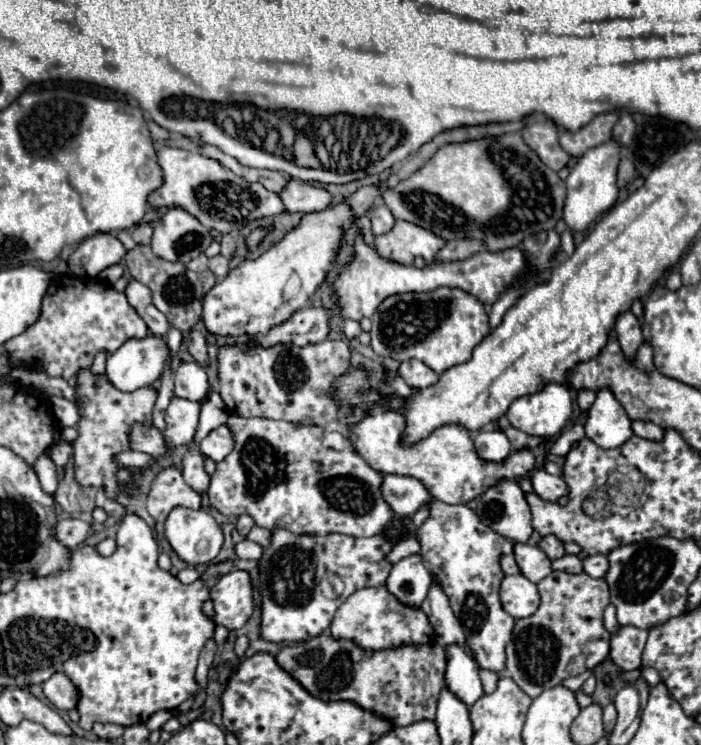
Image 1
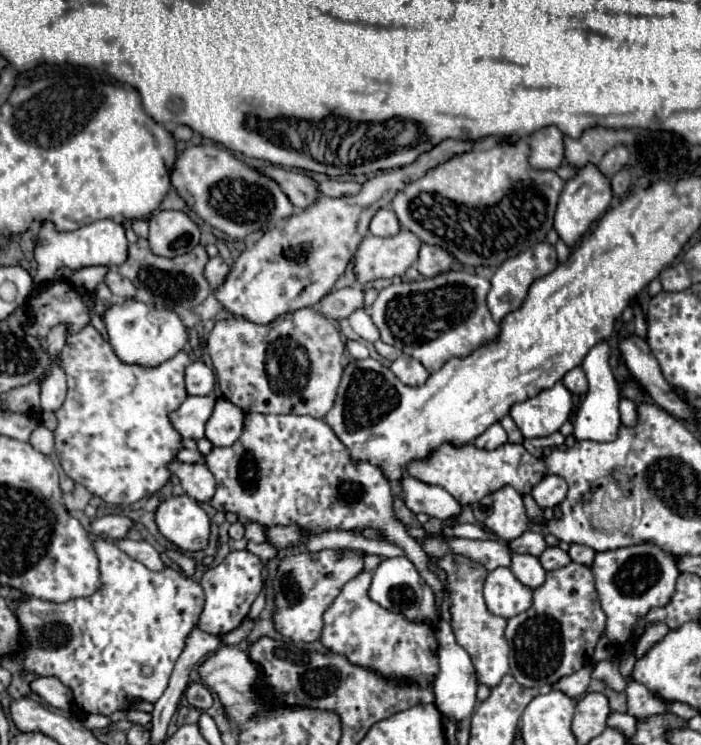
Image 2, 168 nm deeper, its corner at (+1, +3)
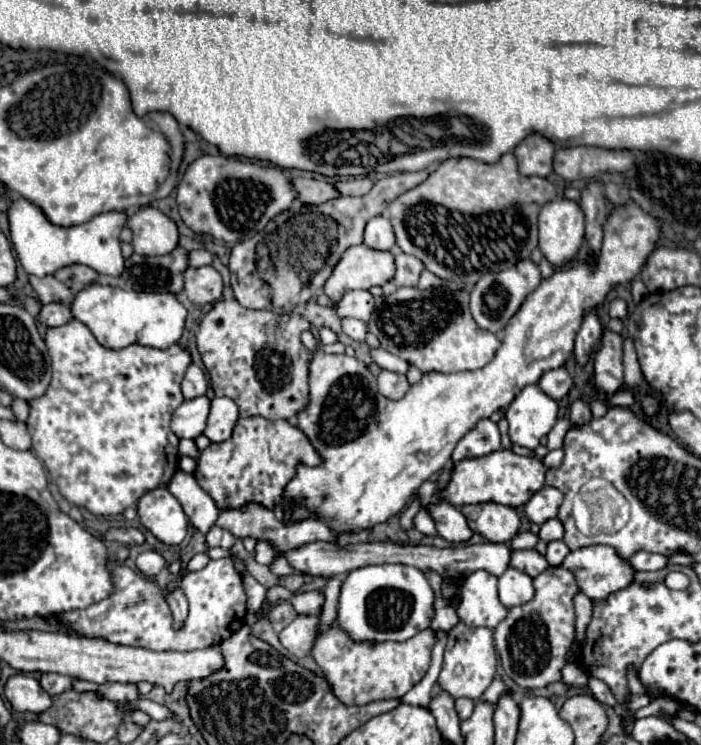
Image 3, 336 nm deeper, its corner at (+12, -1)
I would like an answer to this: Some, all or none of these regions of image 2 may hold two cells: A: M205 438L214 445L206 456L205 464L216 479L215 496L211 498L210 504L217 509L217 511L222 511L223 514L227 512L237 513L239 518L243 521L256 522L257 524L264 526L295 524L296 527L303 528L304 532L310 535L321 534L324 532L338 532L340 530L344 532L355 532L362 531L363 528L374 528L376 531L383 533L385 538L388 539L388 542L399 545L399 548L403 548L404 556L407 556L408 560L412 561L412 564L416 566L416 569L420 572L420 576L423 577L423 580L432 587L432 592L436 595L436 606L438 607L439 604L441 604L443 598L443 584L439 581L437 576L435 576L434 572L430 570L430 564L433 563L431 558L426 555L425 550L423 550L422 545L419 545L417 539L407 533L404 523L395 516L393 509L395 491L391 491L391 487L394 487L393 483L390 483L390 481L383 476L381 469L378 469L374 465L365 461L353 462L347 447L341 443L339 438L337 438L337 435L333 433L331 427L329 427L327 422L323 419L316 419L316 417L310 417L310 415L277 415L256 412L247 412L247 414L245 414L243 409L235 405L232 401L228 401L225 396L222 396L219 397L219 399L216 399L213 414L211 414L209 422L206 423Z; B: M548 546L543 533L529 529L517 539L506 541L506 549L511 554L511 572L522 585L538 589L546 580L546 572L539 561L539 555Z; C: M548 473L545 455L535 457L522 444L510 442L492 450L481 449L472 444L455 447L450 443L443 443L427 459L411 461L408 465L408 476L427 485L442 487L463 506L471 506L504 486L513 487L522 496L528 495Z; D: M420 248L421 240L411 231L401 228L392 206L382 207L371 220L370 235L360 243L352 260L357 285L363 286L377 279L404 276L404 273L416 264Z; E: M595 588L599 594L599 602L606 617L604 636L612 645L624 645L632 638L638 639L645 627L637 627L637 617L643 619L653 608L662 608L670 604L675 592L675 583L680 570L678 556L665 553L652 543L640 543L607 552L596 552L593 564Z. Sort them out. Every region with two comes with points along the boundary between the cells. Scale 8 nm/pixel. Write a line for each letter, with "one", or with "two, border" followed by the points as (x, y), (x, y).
A: two, border (246, 414), (243, 418), (243, 425), (239, 436), (230, 445), (214, 446)
B: two, border (511, 554), (513, 552), (530, 553), (538, 558)
C: one
D: two, border (402, 229), (392, 236), (370, 234)
E: one

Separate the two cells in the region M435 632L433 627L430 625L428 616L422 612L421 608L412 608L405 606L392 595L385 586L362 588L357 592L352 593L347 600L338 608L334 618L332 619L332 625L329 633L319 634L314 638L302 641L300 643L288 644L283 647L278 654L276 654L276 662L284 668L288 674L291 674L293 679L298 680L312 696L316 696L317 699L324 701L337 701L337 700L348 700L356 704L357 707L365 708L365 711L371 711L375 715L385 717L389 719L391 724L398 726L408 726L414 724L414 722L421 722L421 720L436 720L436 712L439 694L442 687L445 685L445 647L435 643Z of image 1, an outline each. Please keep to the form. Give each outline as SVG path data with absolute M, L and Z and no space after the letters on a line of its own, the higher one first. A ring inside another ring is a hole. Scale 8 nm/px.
M385 586L362 588L352 593L336 611L330 633L334 638L355 640L362 648L373 650L435 641L434 629L421 608L400 603Z
M323 633L300 643L288 644L275 656L277 664L298 680L312 696L324 701L348 700L357 707L389 719L391 724L408 726L421 720L436 720L439 694L445 685L445 647L438 643L400 645L384 649L365 649L355 640L337 639Z

